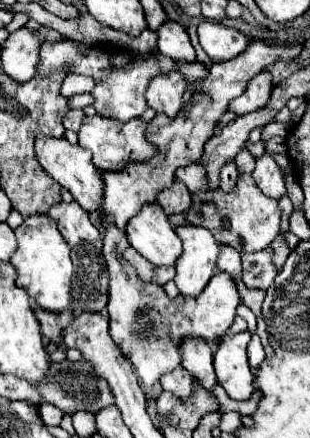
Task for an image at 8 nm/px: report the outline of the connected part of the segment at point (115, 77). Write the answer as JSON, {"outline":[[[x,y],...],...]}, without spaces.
{"outline":[[[58,39],[58,41],[44,41],[40,47],[40,61],[36,65],[36,73],[40,77],[50,77],[52,73],[80,73],[88,75],[96,81],[96,87],[90,91],[94,97],[92,107],[98,115],[110,117],[122,123],[128,123],[130,119],[140,117],[146,111],[146,89],[150,81],[160,75],[160,65],[156,55],[138,55],[130,53],[126,63],[118,63],[114,57],[110,57],[108,49],[104,45],[86,45],[84,41],[76,39]]]}

